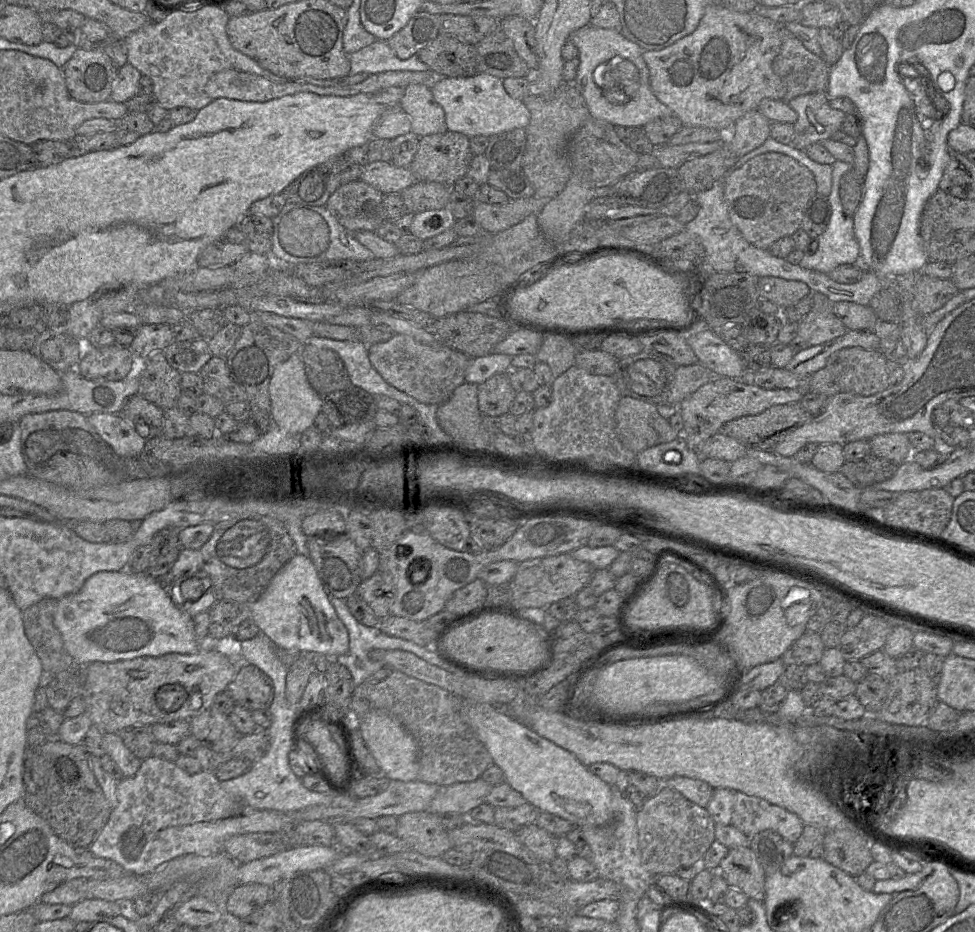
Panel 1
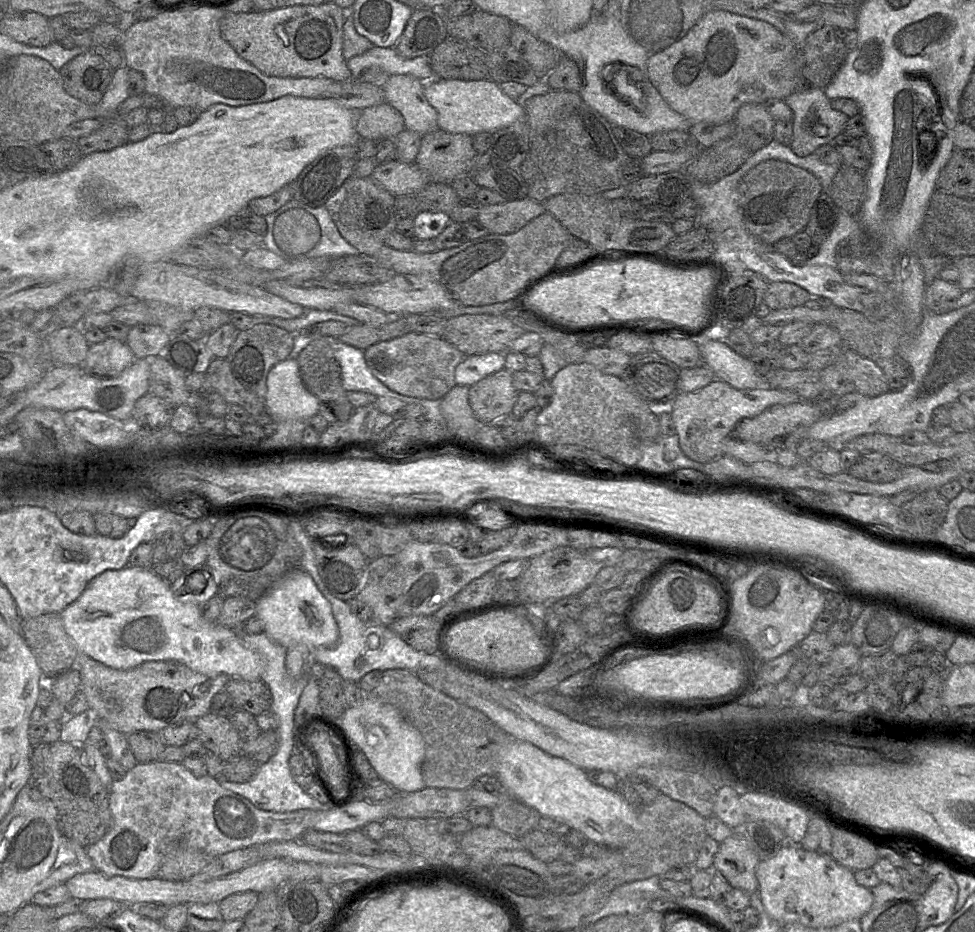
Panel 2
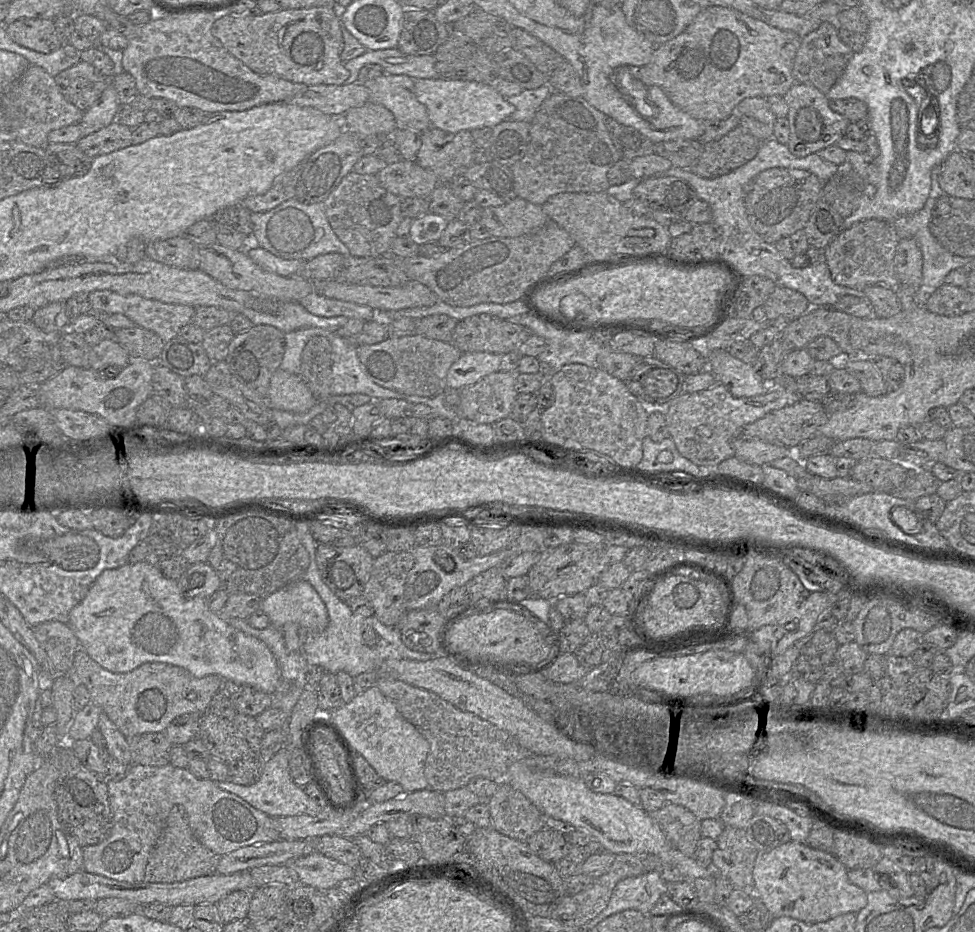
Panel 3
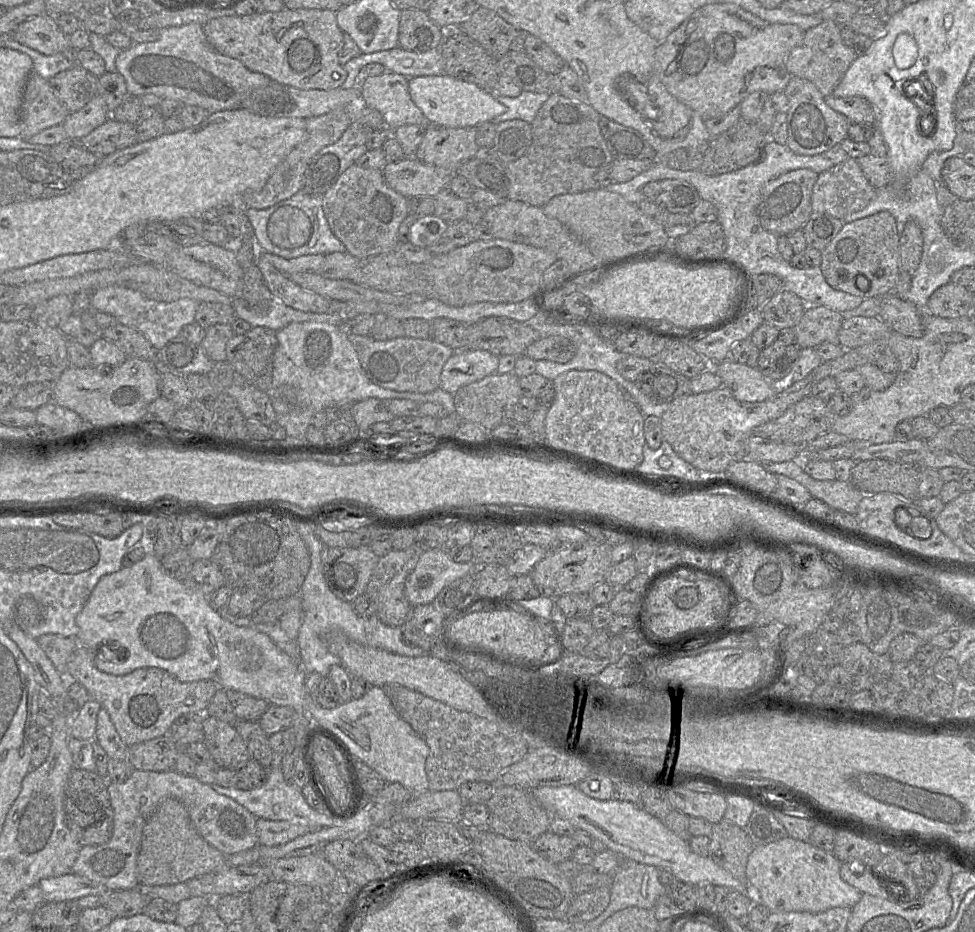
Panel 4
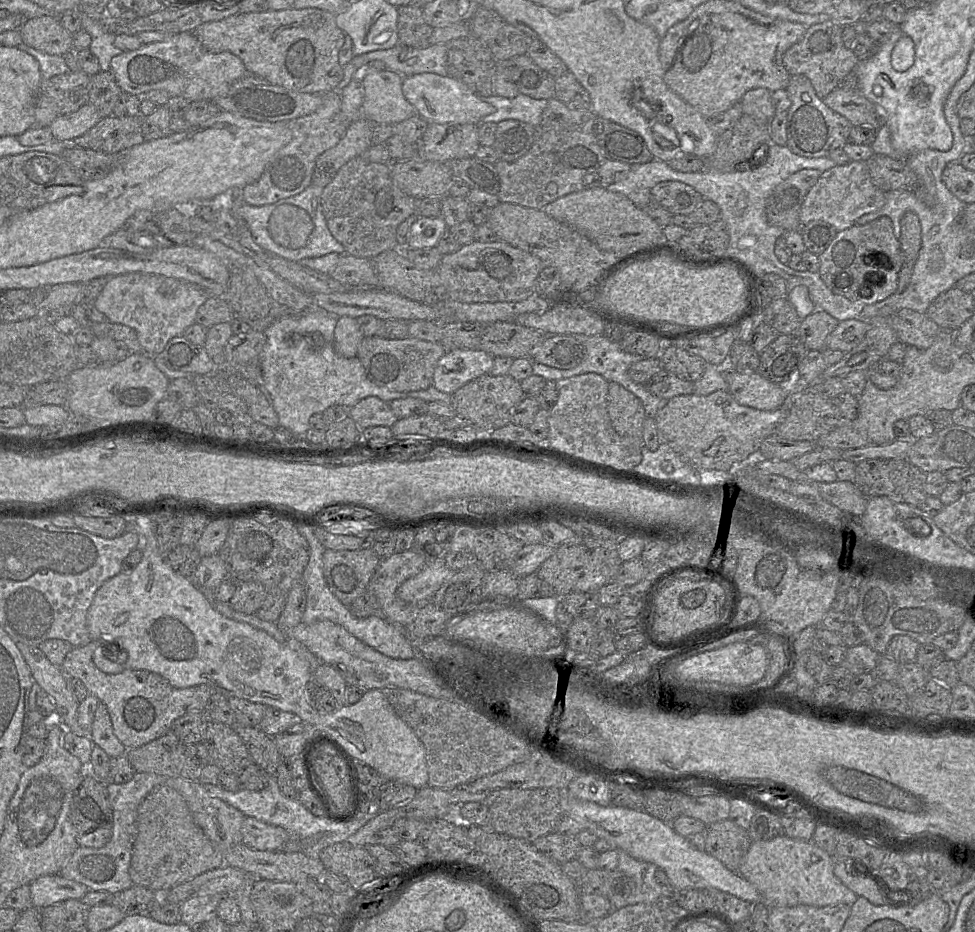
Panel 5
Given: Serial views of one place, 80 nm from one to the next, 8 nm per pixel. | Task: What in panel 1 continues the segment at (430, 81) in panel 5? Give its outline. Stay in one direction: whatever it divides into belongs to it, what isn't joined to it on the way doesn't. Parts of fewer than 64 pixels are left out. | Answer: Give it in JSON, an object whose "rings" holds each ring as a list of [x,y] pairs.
{"rings":[[[488,74],[467,78],[441,78],[430,86],[437,103],[445,112],[447,131],[473,137],[492,136],[515,128],[526,128],[530,112],[521,100],[512,98],[503,87],[503,80]]]}

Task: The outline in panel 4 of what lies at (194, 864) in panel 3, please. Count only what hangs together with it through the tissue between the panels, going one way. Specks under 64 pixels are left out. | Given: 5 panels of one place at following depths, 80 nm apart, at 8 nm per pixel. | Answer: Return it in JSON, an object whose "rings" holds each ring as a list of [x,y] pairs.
{"rings":[[[167,798],[144,826],[137,858],[138,881],[150,886],[181,883],[222,869],[228,865],[227,858],[196,831],[184,804]]]}

